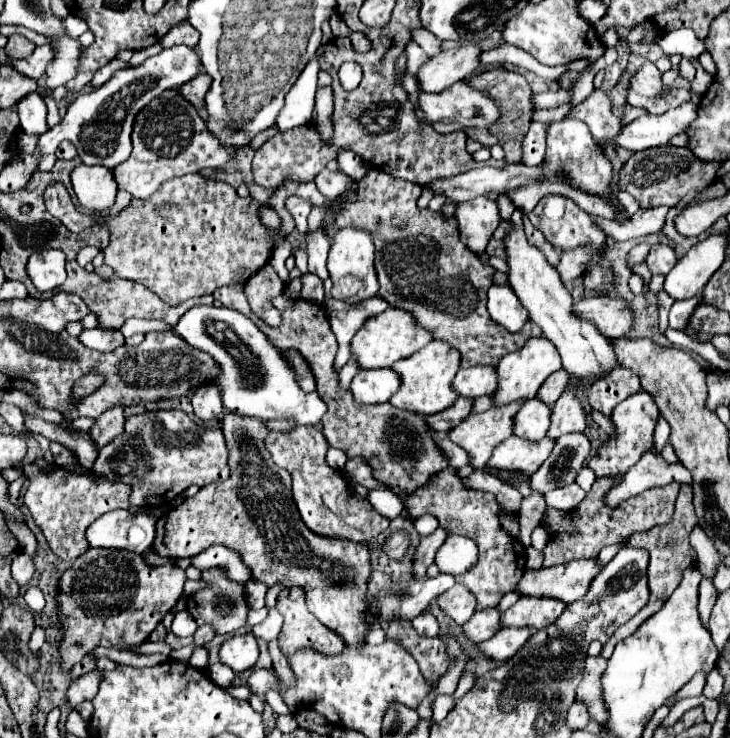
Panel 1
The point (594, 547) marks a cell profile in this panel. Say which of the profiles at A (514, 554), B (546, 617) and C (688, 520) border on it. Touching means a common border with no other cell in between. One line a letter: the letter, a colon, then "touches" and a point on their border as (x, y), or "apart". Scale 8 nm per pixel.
A: apart
B: apart
C: touches (662, 523)

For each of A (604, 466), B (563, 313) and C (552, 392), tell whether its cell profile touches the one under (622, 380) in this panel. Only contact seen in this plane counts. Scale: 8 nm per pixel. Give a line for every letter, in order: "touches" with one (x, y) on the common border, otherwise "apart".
A: touches (623, 400)
B: touches (607, 372)
C: apart

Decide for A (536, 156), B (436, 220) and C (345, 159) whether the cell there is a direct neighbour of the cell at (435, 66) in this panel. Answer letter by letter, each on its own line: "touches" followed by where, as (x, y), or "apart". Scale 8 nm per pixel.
A: apart
B: apart
C: apart

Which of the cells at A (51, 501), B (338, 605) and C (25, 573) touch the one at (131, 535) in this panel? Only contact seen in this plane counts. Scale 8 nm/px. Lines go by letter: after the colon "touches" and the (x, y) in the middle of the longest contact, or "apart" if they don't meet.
A: touches (96, 519)
B: touches (155, 534)
C: apart

